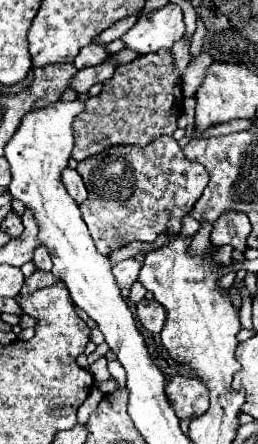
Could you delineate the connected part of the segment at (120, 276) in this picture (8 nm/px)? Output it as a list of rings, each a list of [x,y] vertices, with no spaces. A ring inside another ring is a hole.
[[[126,259],[122,263],[118,263],[112,271],[114,271],[114,277],[118,281],[118,287],[122,289],[122,295],[126,297],[126,291],[132,287],[132,283],[138,279],[138,273],[140,273],[140,267],[142,263],[138,259]]]

